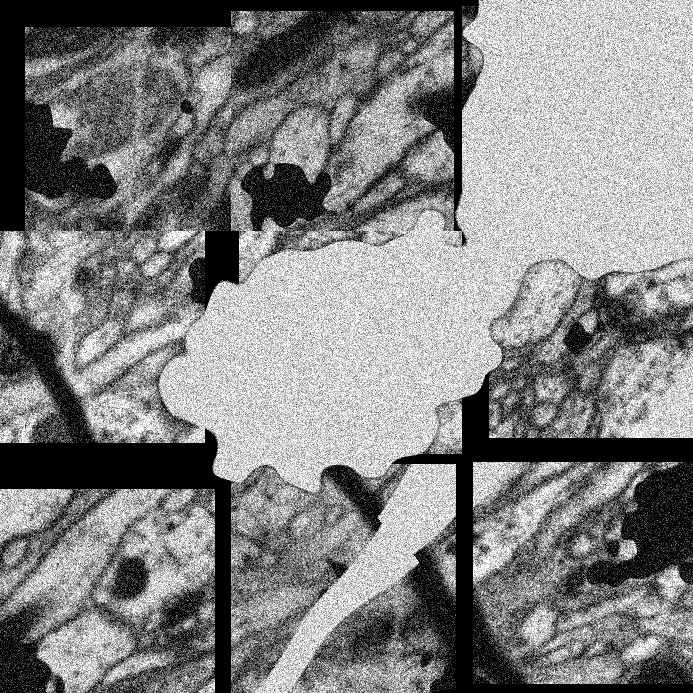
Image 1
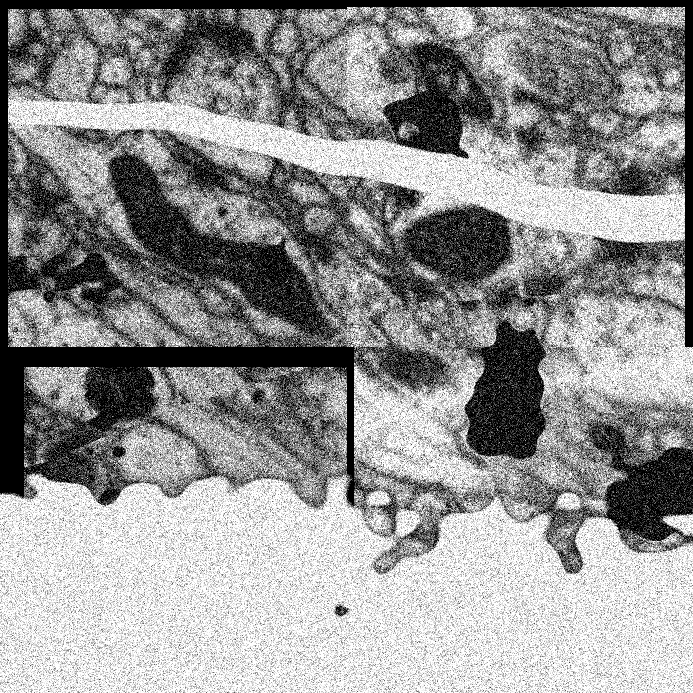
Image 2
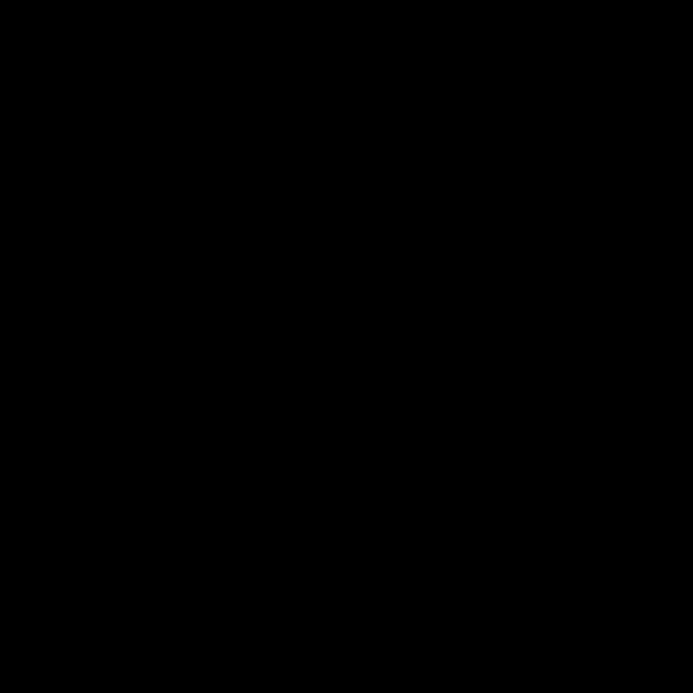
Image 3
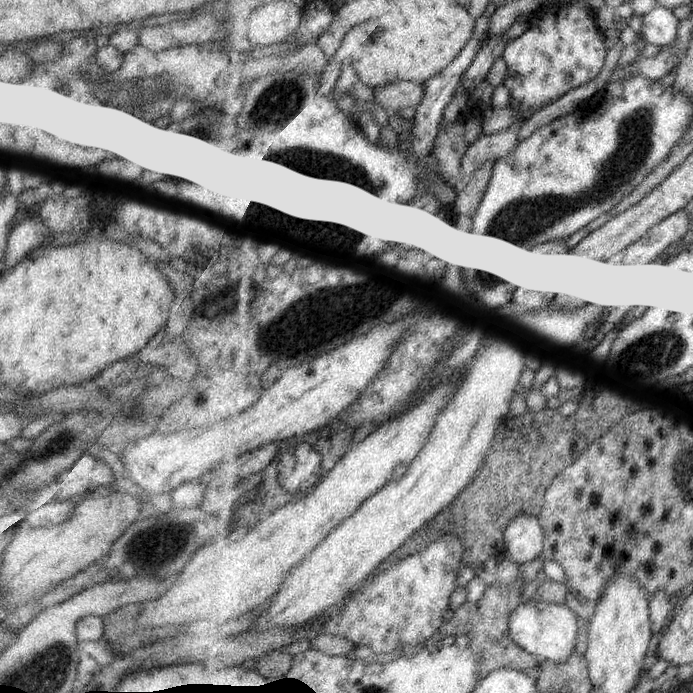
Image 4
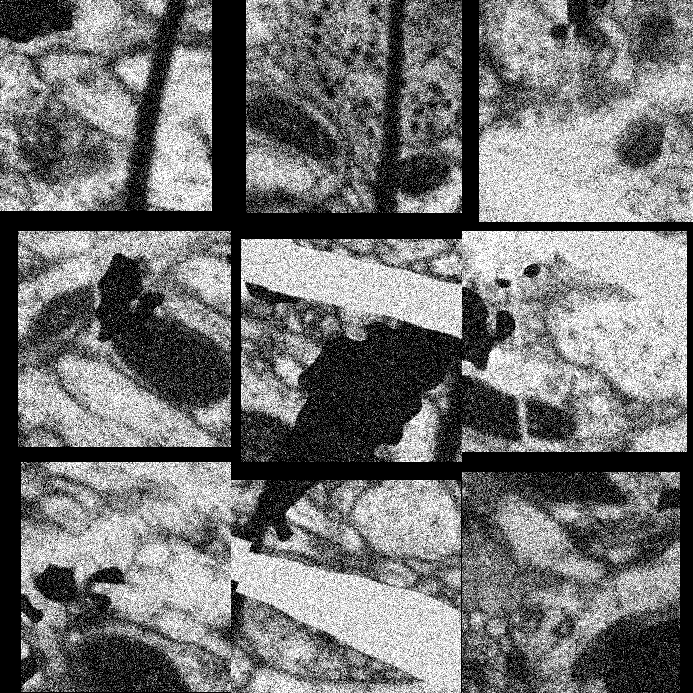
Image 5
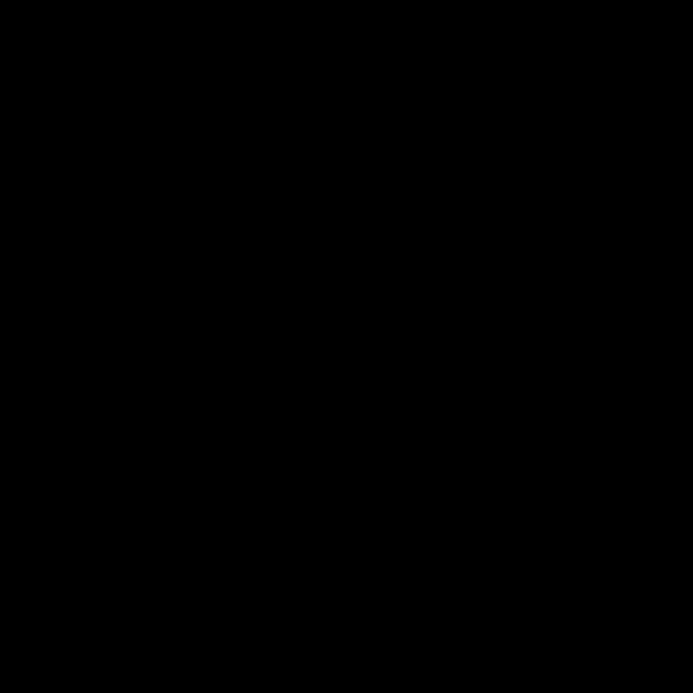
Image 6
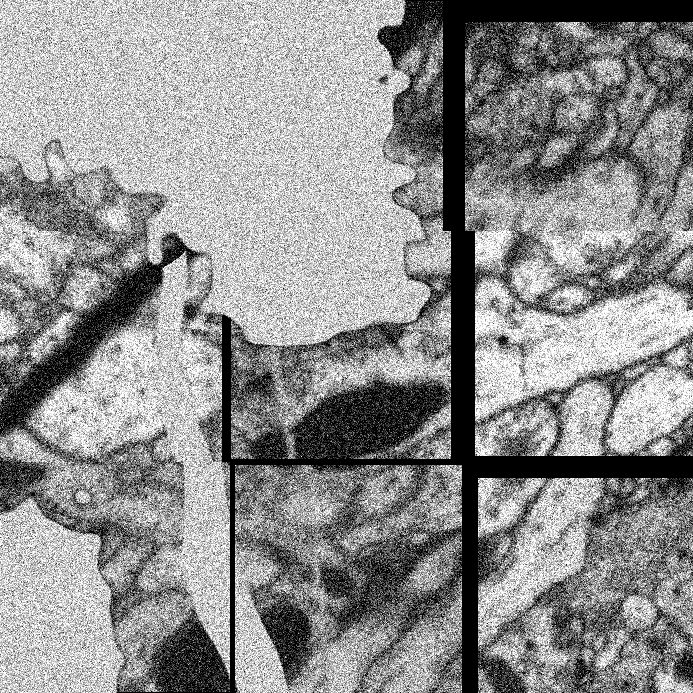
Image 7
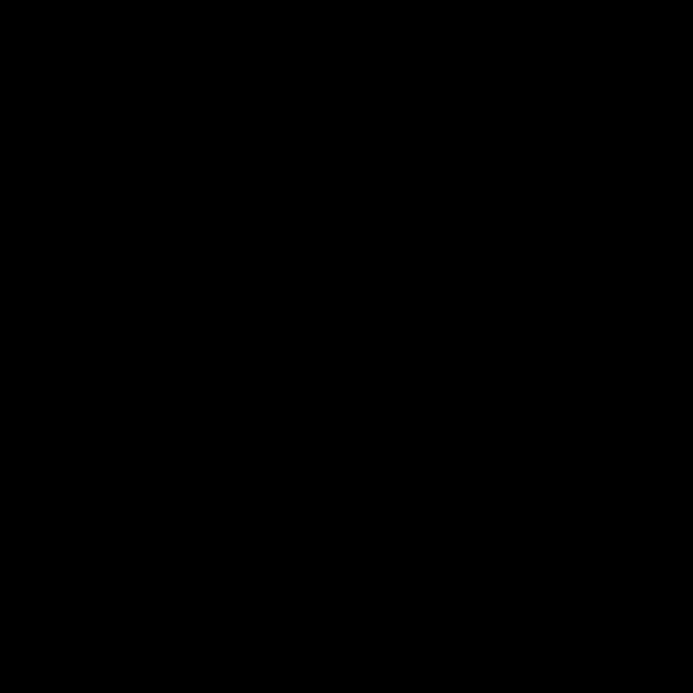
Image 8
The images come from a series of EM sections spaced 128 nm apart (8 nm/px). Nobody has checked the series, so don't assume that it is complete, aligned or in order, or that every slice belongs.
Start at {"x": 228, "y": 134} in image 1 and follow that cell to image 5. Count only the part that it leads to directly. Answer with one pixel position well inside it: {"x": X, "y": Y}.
{"x": 410, "y": 516}

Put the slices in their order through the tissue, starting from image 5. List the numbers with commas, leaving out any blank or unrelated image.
5, 7, 4, 2, 1

